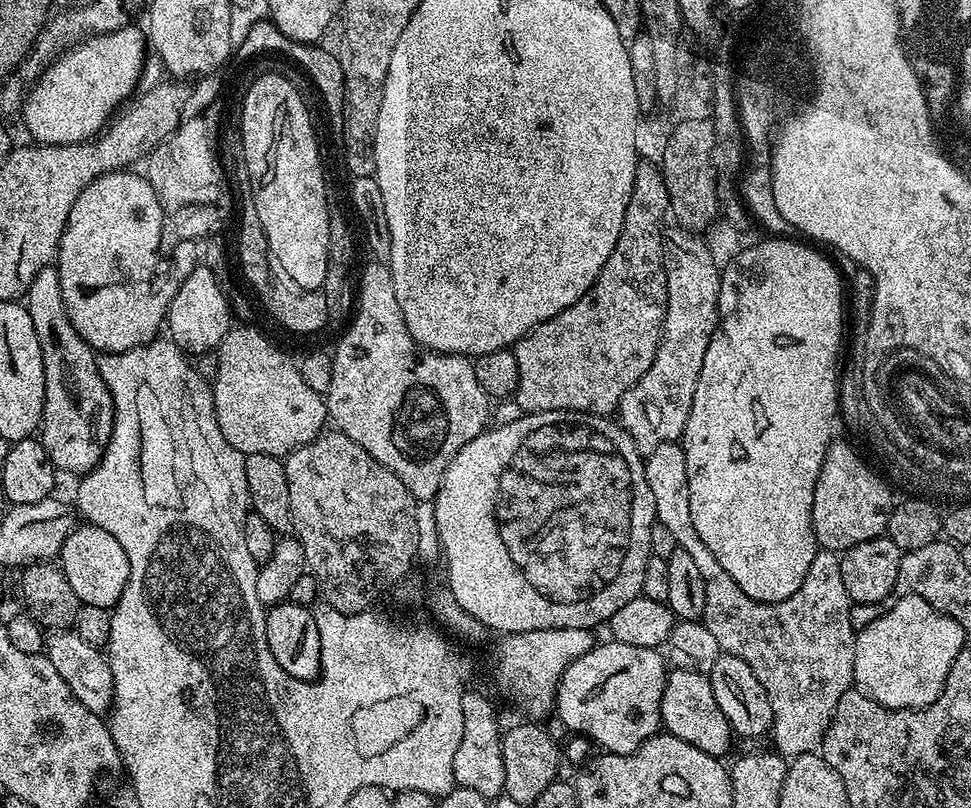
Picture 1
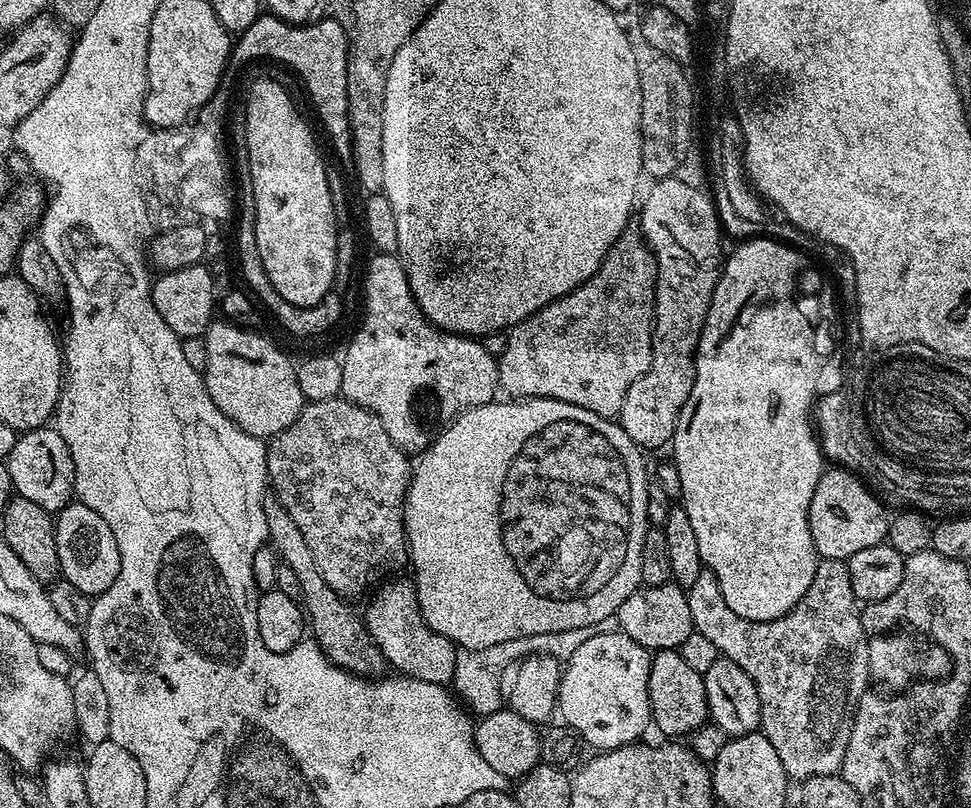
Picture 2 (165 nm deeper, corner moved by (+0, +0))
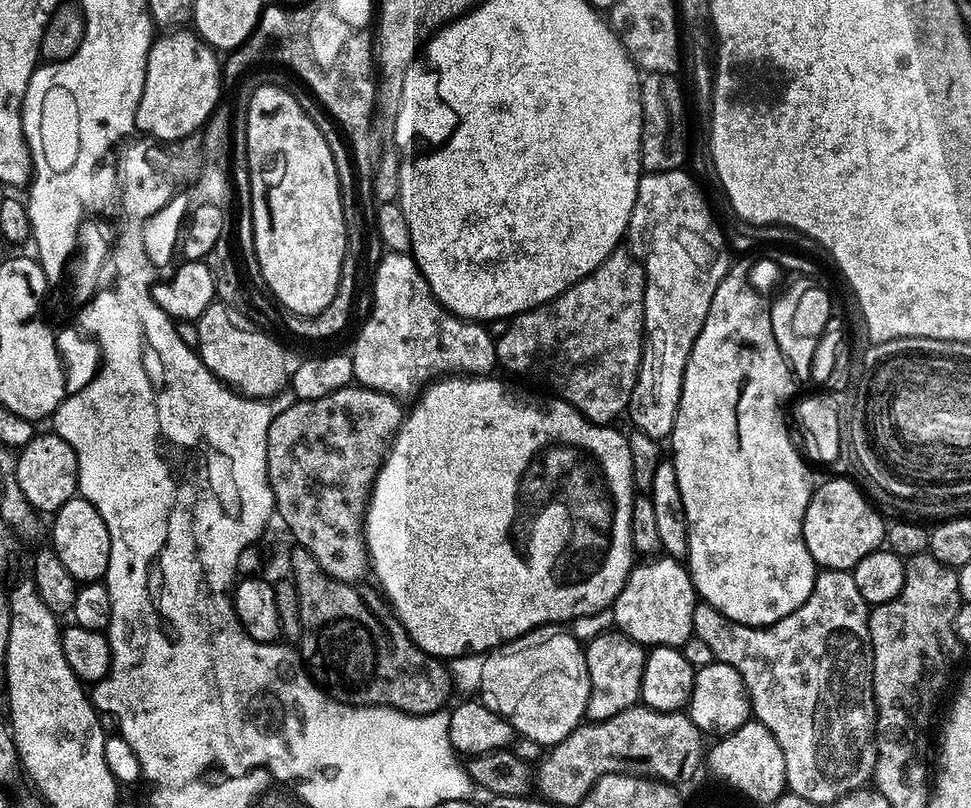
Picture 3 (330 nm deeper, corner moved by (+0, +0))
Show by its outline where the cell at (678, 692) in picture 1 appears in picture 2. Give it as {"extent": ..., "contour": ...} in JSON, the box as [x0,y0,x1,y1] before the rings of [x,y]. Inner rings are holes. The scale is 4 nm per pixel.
{"extent":[650,650,709,738],"contour":[[[660,650],[653,655],[650,666],[650,706],[652,707],[652,724],[660,727],[668,738],[687,737],[709,723],[704,677],[680,657],[679,651]]]}

